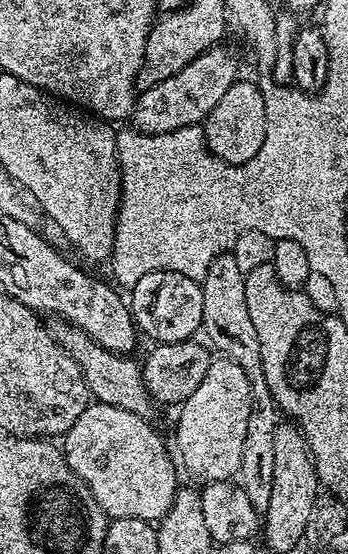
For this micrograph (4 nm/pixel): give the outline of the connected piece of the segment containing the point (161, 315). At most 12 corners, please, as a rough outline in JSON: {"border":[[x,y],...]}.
{"border":[[150,272],[130,285],[136,329],[181,344],[203,328],[194,275]]}

